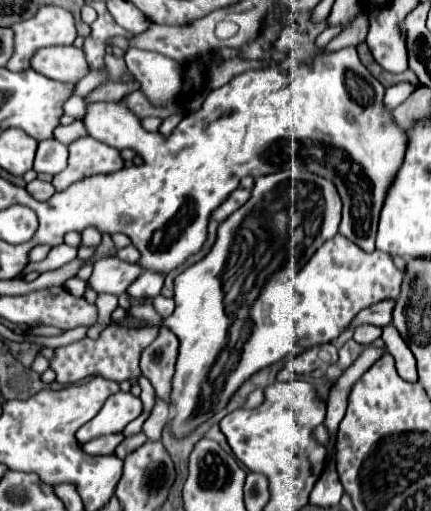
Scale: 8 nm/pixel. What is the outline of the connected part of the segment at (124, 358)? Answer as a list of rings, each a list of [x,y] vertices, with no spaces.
[[[114,323],[112,327],[104,329],[98,339],[82,339],[66,347],[58,347],[56,357],[50,361],[50,367],[56,371],[56,381],[60,383],[76,383],[90,375],[100,375],[116,383],[126,381],[126,379],[138,379],[142,375],[138,367],[138,359],[144,347],[148,347],[152,339],[156,339],[156,335],[158,335],[156,327],[124,329],[118,323]]]

